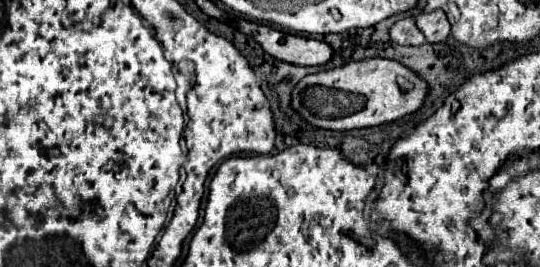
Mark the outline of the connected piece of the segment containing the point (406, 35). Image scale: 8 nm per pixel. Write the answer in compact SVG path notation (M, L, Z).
M406 17L390 27L390 39L398 45L422 45L424 33L416 25L416 17Z

